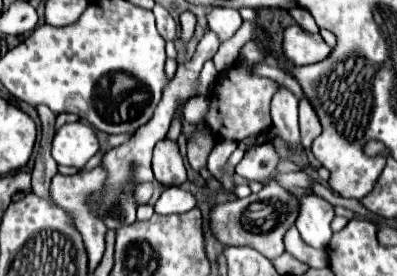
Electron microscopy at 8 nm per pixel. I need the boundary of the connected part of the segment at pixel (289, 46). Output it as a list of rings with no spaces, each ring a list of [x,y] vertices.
[[[296,24],[284,30],[282,50],[284,50],[284,56],[296,66],[320,62],[330,54],[330,46],[322,40],[320,34],[310,34]]]

